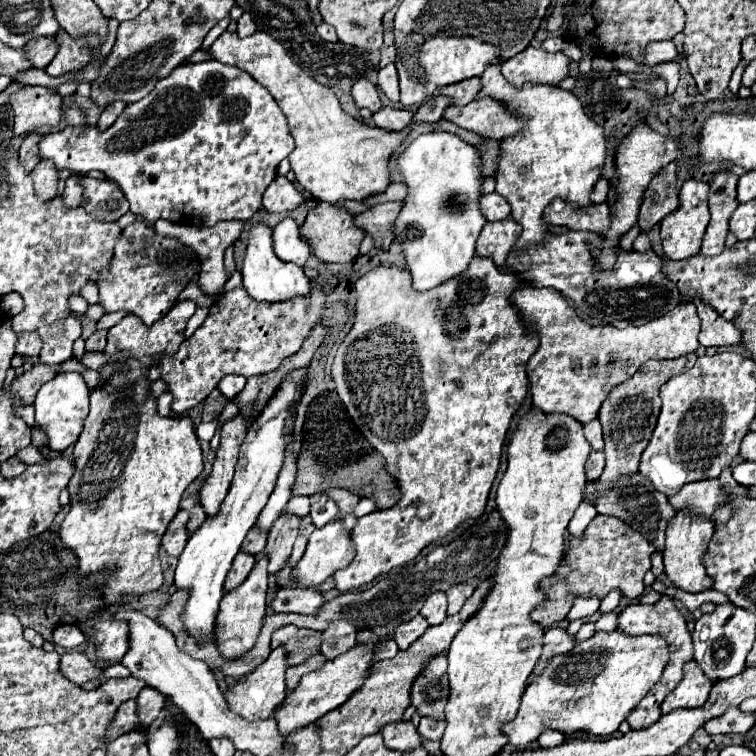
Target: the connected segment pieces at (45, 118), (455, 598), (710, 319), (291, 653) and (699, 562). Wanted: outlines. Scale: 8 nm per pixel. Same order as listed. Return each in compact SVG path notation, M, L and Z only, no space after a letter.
M33 86L11 96L11 106L15 112L15 136L57 126L63 116L61 104L61 96L43 86Z
M455 584L455 586L451 586L449 590L447 590L447 598L449 598L449 608L447 608L447 614L449 616L453 616L453 614L457 614L459 610L461 610L461 606L465 604L465 600L473 594L473 586L469 586L469 584Z
M691 298L691 302L697 306L697 314L703 322L703 330L699 334L699 342L707 346L729 346L741 342L741 332L725 318L721 318L709 304L705 304L701 298Z
M287 624L273 632L271 648L277 648L279 644L283 644L287 648L289 666L297 666L297 664L303 664L303 660L319 654L321 640L323 640L321 632L307 630L307 628L295 628Z
M677 512L671 524L667 524L667 544L663 550L663 562L665 562L665 574L677 586L685 592L703 592L713 588L711 576L707 576L703 566L703 556L707 554L709 540L713 536L713 522L703 520L697 516L689 516L687 512Z

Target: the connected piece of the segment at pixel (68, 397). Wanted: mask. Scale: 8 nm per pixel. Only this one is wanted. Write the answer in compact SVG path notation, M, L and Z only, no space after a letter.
M67 372L59 374L47 384L41 386L35 398L35 422L47 434L47 448L55 452L63 452L65 448L73 446L83 430L85 418L89 414L89 388L81 374Z

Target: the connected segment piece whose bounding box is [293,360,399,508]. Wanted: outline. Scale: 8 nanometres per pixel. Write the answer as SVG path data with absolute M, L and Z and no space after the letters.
M313 360L311 362L311 374L309 374L309 386L307 392L303 394L301 402L299 402L299 416L297 420L301 422L301 454L297 456L297 480L293 486L293 494L319 494L323 490L329 488L345 488L361 498L371 498L377 502L377 508L391 508L397 500L399 500L399 488L395 484L395 480L385 472L383 468L383 456L379 456L379 452L375 452L371 448L371 444L363 438L363 434L355 428L353 420L347 416L347 410L343 408L343 402L339 400L337 392L335 392L335 384L329 376L329 364L325 364L325 360Z

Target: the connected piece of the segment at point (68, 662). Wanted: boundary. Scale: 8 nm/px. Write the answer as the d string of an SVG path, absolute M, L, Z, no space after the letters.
M77 652L63 654L61 662L59 662L59 670L65 678L69 678L77 686L85 684L87 680L97 680L103 672L97 664L87 660L85 654L77 654Z

